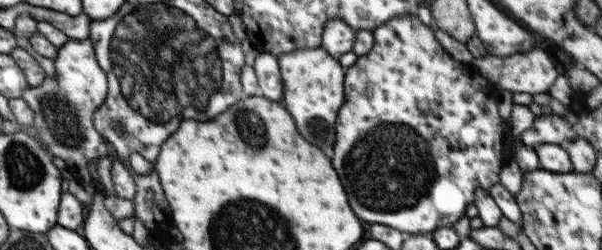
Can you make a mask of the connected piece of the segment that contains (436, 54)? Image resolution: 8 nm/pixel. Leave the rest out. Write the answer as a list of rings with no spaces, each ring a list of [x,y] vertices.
[[[393,17],[388,22],[383,22],[373,30],[373,48],[367,54],[358,56],[357,61],[345,69],[343,82],[345,102],[338,112],[339,129],[337,129],[337,149],[333,155],[333,167],[339,171],[339,179],[345,187],[347,199],[355,215],[369,223],[394,227],[402,232],[410,234],[433,233],[441,226],[451,226],[465,216],[469,203],[474,203],[474,193],[477,189],[489,190],[493,185],[499,184],[500,172],[507,163],[505,161],[505,147],[507,147],[506,128],[509,124],[503,121],[498,112],[497,101],[487,89],[496,87],[478,70],[467,63],[456,60],[445,51],[445,48],[437,41],[434,28],[425,25],[418,17]]]

